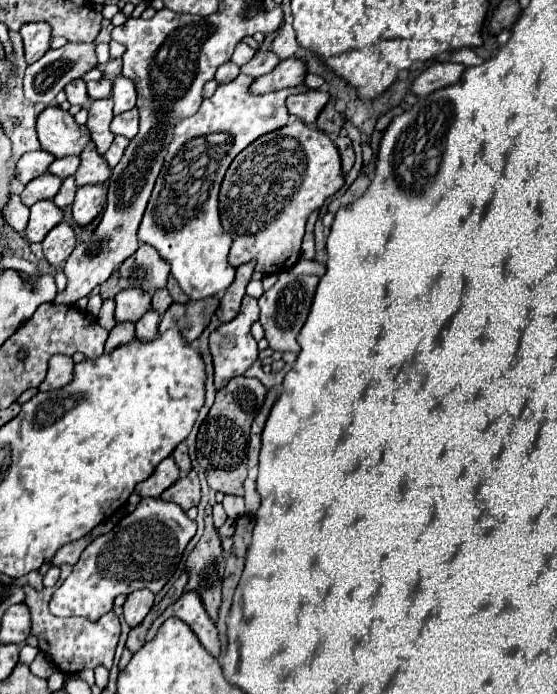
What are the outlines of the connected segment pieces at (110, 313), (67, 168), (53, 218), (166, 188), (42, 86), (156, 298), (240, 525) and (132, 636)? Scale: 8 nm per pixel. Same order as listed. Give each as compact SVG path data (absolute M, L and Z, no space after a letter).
M104 300L102 304L102 310L98 314L98 324L106 330L112 330L116 326L116 320L114 320L114 300Z
M78 156L56 158L56 160L50 164L48 172L50 172L50 174L56 174L56 176L60 176L60 178L64 180L64 178L76 174L76 168L78 168L78 166L80 166L80 158L78 158Z
M52 200L36 202L30 208L30 220L24 230L24 236L30 242L42 242L42 238L62 220L62 210Z
M240 74L236 80L220 84L214 96L206 98L194 116L178 120L164 168L160 170L138 230L138 240L156 248L170 262L172 276L192 300L220 294L234 282L236 270L226 260L232 238L222 230L218 214L218 190L226 168L258 136L282 128L288 122L286 96L306 90L300 84L264 96L252 96L248 92L252 80L252 76Z
M68 42L66 46L58 48L58 50L48 50L38 62L30 64L26 68L26 76L24 76L24 96L32 102L44 102L50 104L56 94L72 80L80 78L82 74L86 74L88 70L92 70L98 62L96 62L96 54L94 54L94 46L96 44L72 44Z
M158 290L158 292L154 292L154 296L152 296L152 308L154 308L158 314L164 314L164 312L170 308L170 304L172 304L172 298L170 298L168 290Z
M242 516L236 520L236 548L232 548L232 552L236 556L246 554L246 548L250 544L250 536L252 536L252 528L254 528L254 520L250 516Z
M152 608L152 610L148 612L148 616L144 618L144 622L142 622L140 626L136 626L136 628L130 630L126 646L128 646L132 652L136 652L140 646L144 646L144 642L146 642L146 632L148 632L148 628L152 626L152 622L154 622L156 618L158 618L158 612L156 612L156 608Z

